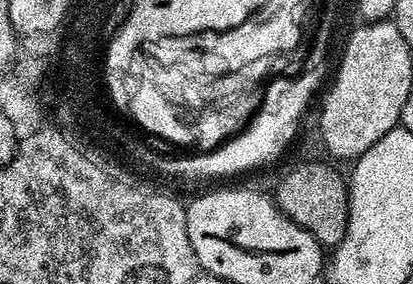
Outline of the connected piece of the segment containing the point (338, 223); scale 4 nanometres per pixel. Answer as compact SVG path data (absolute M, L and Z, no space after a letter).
M328 160L325 161L305 161L302 165L295 166L278 183L275 200L278 207L299 227L303 227L308 231L322 247L332 247L339 244L347 231L347 219L349 218L349 182L344 172L341 174L339 170L332 169L328 165L330 162Z

